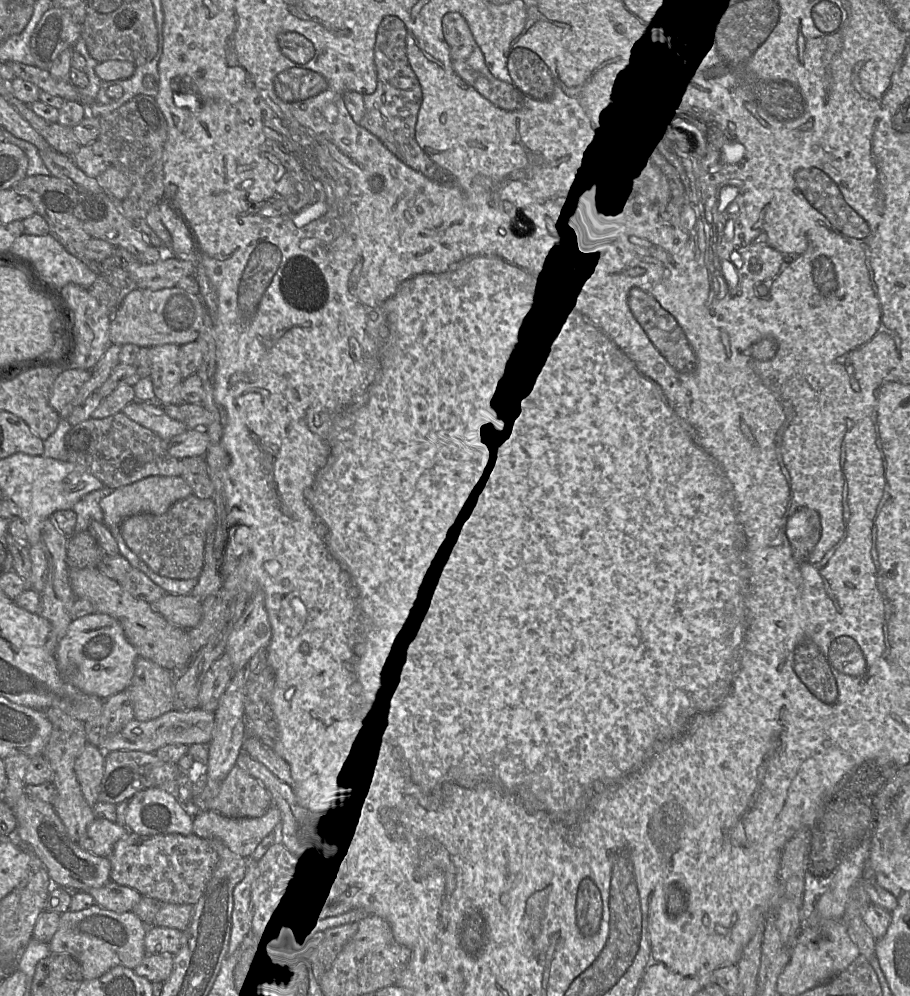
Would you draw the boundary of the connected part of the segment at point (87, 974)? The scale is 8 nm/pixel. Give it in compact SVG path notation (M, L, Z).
M97 904L81 910L66 911L60 914L59 926L52 940L49 942L51 953L66 953L75 958L82 967L85 980L101 977L116 966L135 969L145 957L145 936L148 926L133 912L117 913L100 907Z

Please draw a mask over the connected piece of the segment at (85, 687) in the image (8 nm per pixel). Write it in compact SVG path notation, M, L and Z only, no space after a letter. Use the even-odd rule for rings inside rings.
M102 613L73 619L56 648L56 660L63 677L81 692L101 699L127 688L134 675L138 656L119 622Z

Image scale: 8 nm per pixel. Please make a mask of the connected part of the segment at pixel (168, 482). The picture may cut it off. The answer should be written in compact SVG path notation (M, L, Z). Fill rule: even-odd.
M148 476L144 479L122 486L113 490L109 495L101 499L99 505L103 512L103 523L106 527L120 526L122 521L139 513L161 515L172 504L184 499L193 493L192 488L179 476Z

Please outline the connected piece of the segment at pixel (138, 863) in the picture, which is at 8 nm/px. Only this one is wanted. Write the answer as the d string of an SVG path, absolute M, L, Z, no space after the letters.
M128 832L115 844L109 860L111 881L164 903L195 905L213 875L218 855L208 839L195 833L140 835Z

